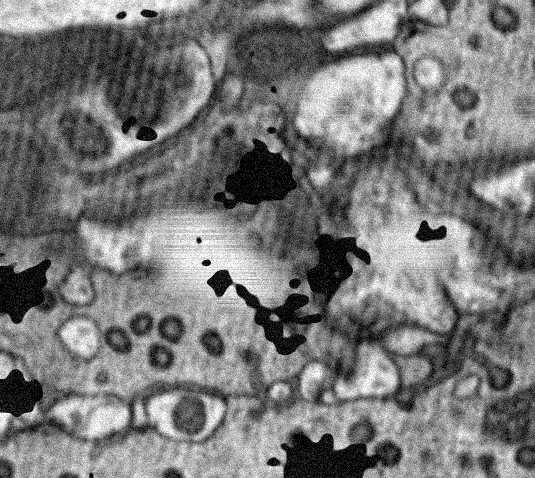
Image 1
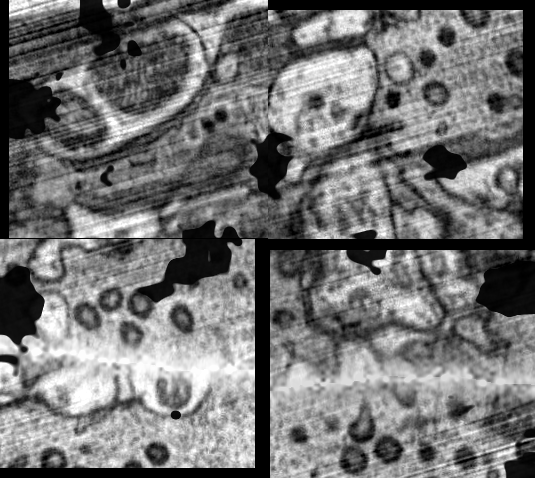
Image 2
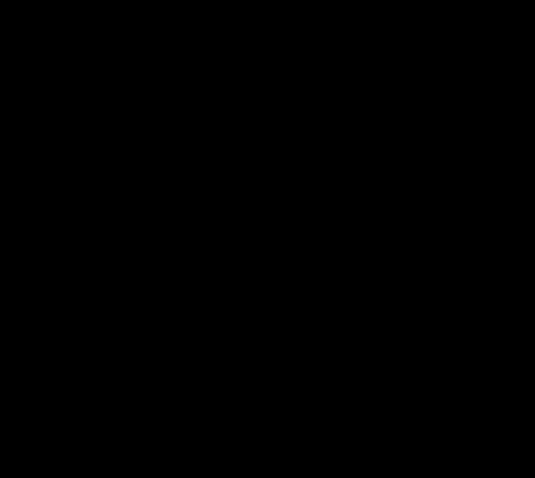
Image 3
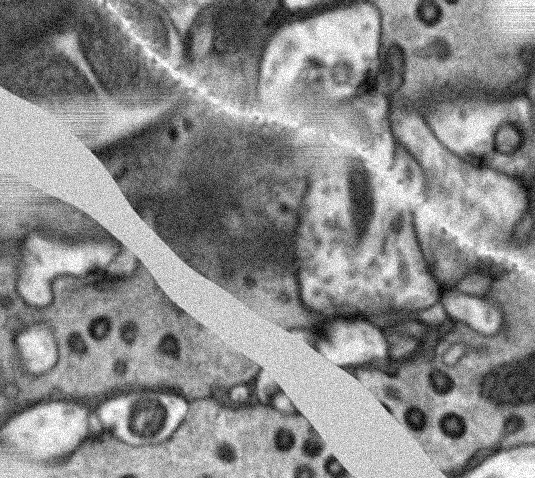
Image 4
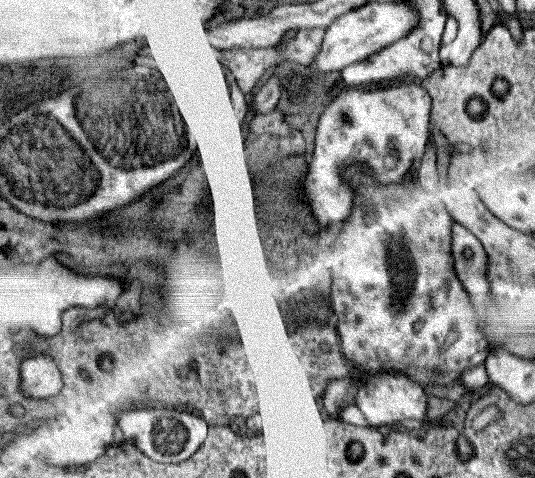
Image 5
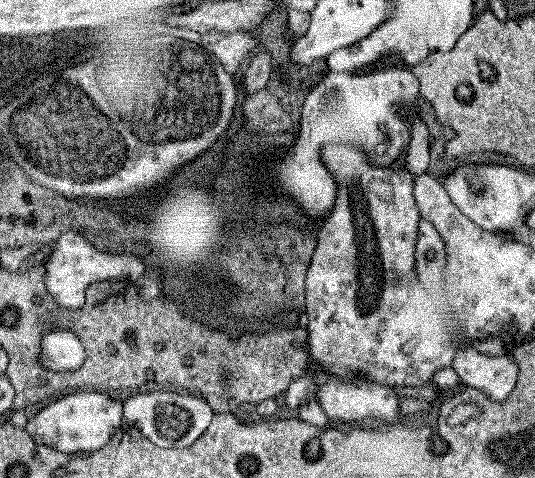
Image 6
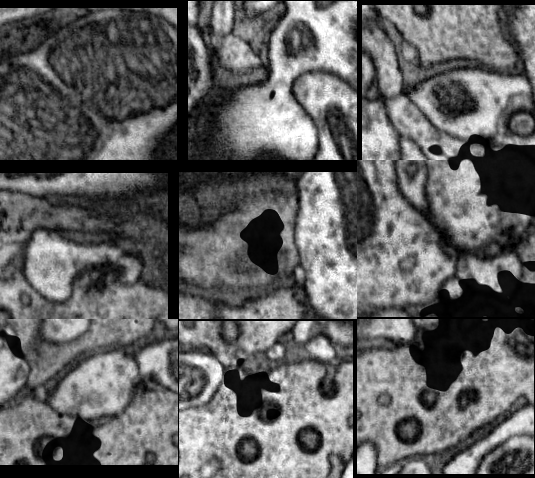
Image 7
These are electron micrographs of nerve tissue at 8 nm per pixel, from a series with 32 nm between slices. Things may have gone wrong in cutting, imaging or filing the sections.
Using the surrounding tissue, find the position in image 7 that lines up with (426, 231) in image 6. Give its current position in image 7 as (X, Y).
(410, 152)

